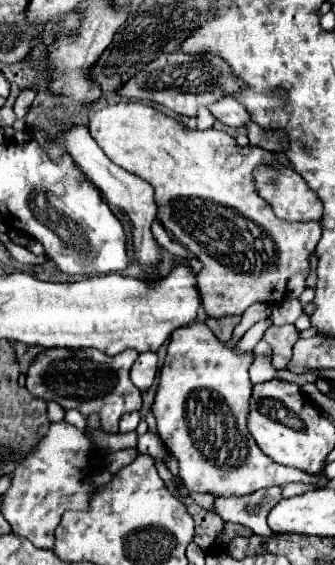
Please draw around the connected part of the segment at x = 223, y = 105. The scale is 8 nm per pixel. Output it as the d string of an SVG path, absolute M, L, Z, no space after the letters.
M223 98L221 102L211 104L209 110L219 122L231 128L245 128L251 122L251 114L245 108L241 108L241 104L235 98Z

